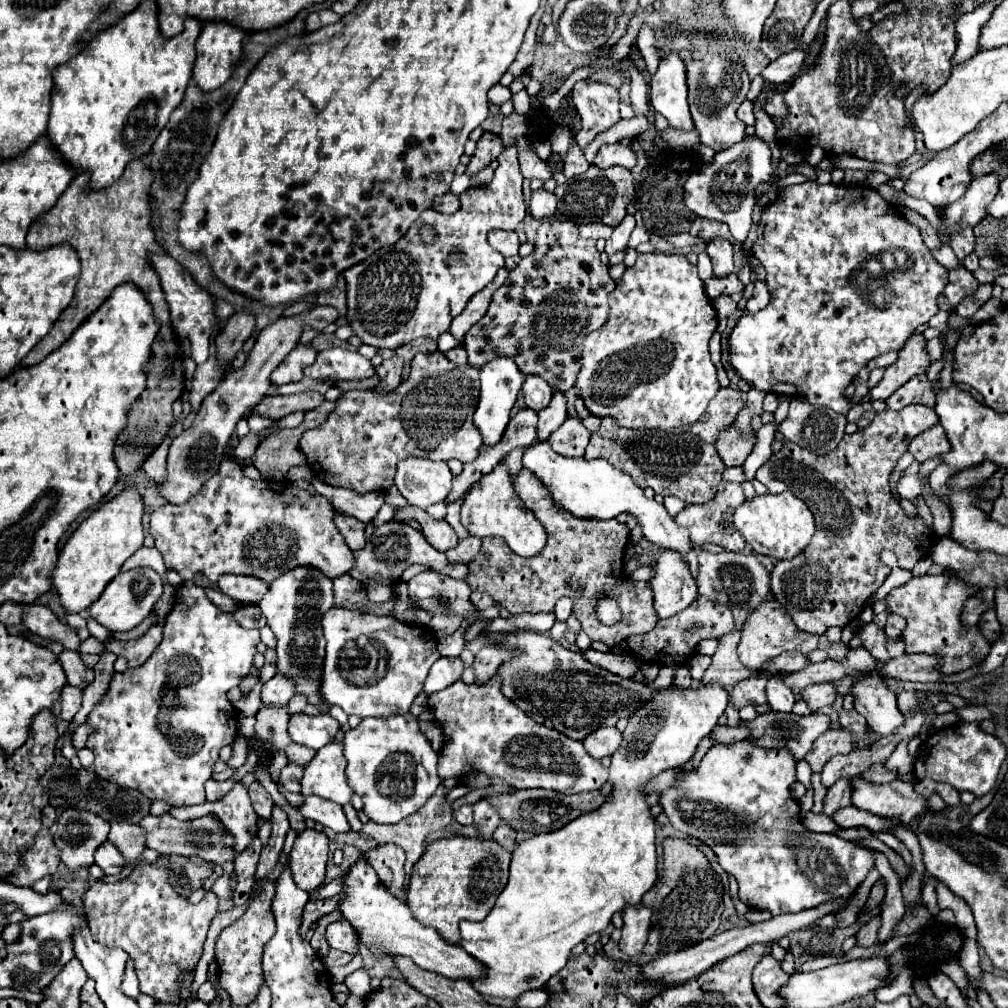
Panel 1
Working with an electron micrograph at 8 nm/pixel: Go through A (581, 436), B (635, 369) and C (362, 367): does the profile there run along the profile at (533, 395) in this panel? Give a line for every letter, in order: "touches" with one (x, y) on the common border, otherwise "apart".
A: apart
B: apart
C: apart

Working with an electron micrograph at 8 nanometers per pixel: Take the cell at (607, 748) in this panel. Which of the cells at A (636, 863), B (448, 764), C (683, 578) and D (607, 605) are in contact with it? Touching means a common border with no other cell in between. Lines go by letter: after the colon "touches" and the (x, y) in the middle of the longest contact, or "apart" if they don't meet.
A: touches (619, 745)
B: touches (588, 752)
C: apart
D: apart

